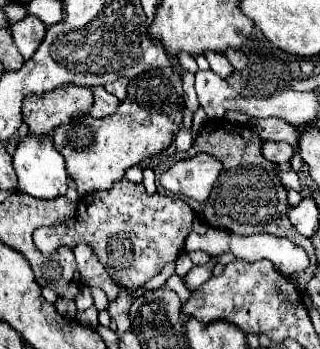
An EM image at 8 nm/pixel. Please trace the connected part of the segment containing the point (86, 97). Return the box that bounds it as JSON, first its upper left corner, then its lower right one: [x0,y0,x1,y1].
[22,84,92,134]

